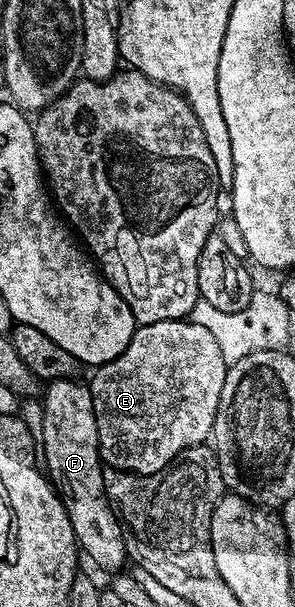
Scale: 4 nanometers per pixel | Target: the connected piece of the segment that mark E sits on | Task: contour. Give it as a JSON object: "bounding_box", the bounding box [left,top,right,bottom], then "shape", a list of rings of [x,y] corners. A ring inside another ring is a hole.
{"bounding_box":[88,318,229,476],"shape":[[[188,318],[139,325],[126,350],[118,358],[99,365],[88,380],[101,461],[115,471],[152,476],[185,449],[207,443],[229,367],[214,334],[206,326]]]}

